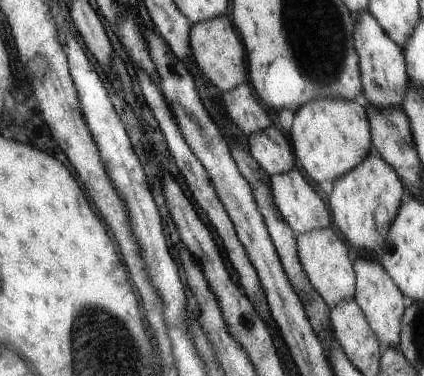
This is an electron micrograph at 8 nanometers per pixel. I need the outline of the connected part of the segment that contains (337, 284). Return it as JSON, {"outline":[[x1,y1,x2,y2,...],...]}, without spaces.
{"outline":[[331,227,299,234,296,240,297,255,302,268,329,308,333,309,344,299,352,299,355,295,357,276,355,268,352,268,352,260,350,260,344,240,340,240]]}

